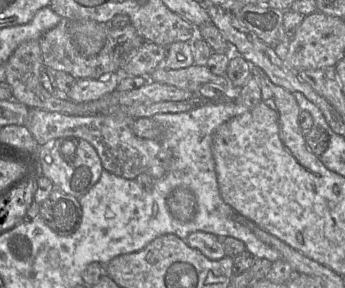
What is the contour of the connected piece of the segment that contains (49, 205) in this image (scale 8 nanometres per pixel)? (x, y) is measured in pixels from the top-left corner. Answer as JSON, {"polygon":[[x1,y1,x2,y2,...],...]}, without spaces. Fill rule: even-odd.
{"polygon":[[54,186,49,197,40,204,39,215,57,234,69,236,81,224,82,208,78,199]]}

